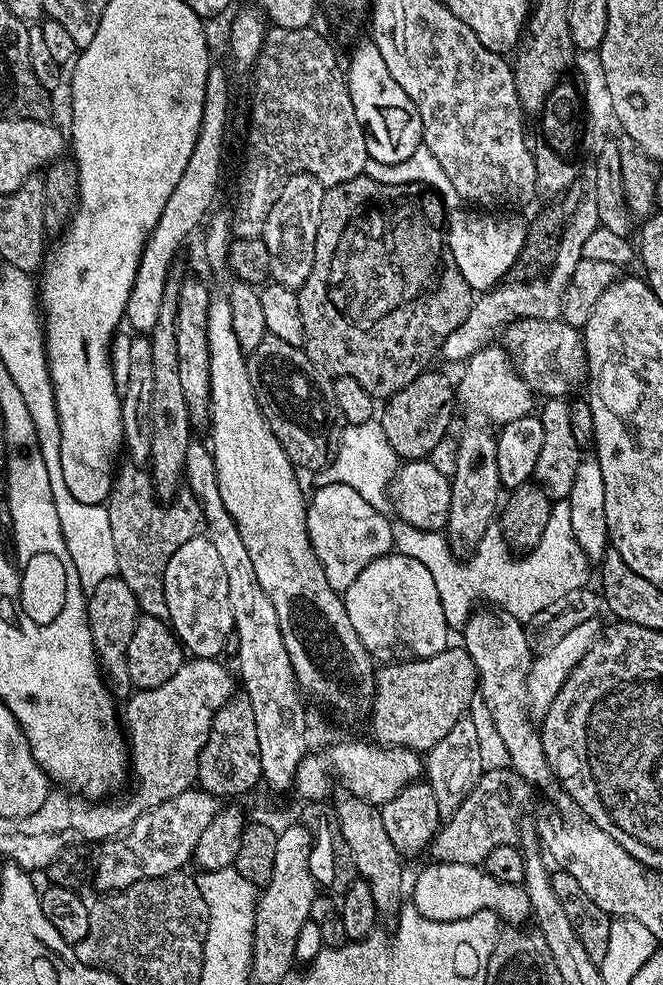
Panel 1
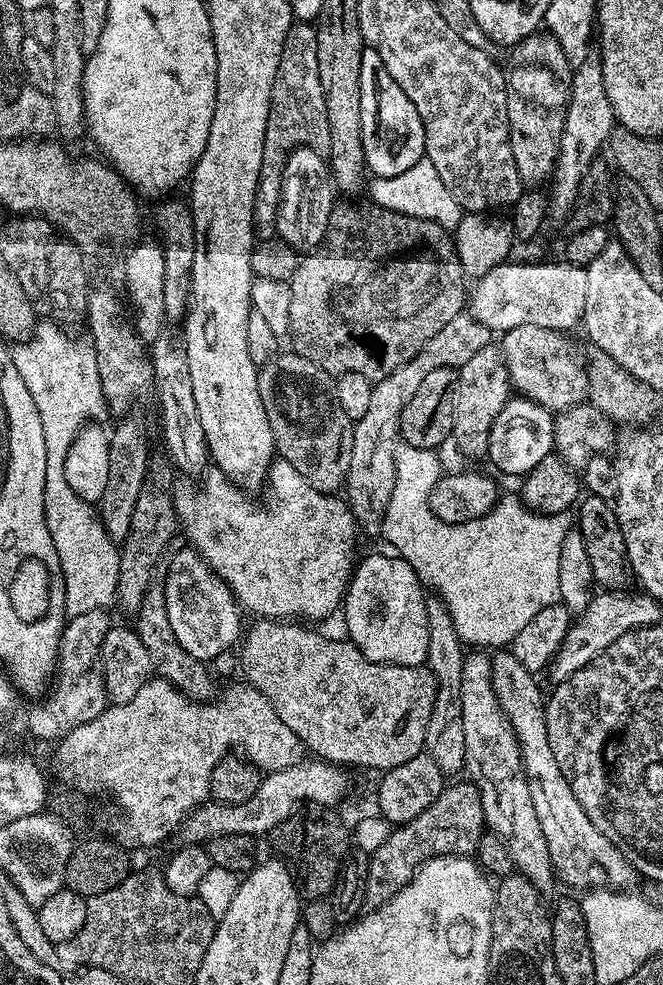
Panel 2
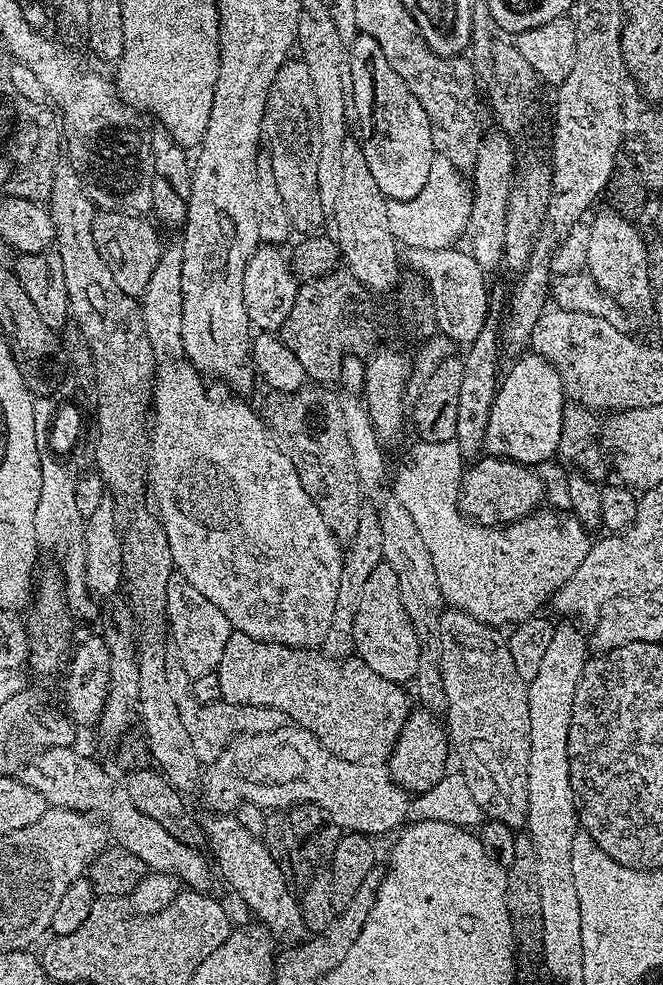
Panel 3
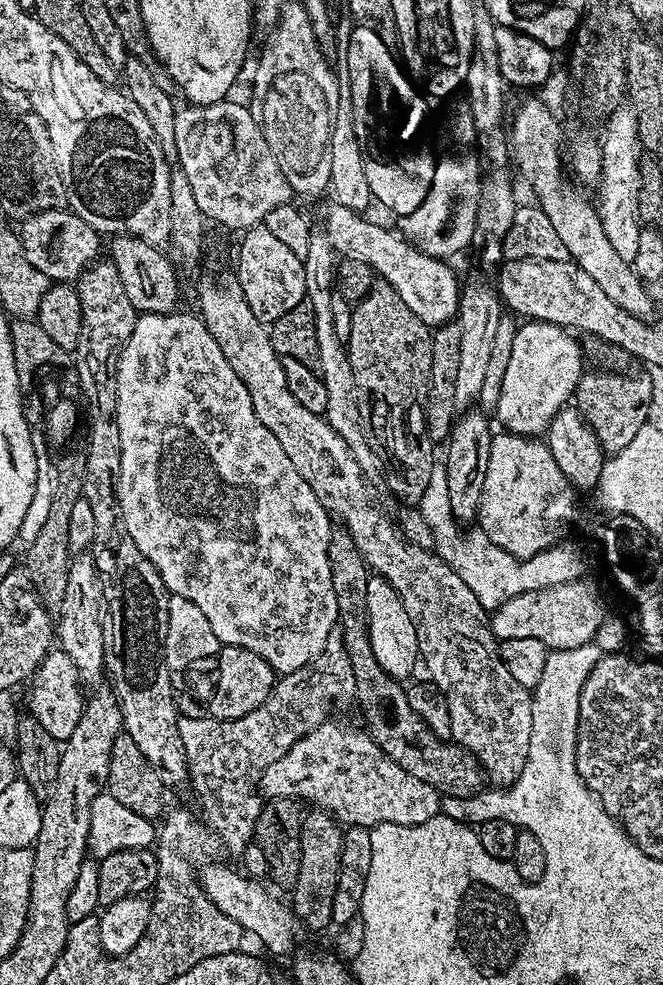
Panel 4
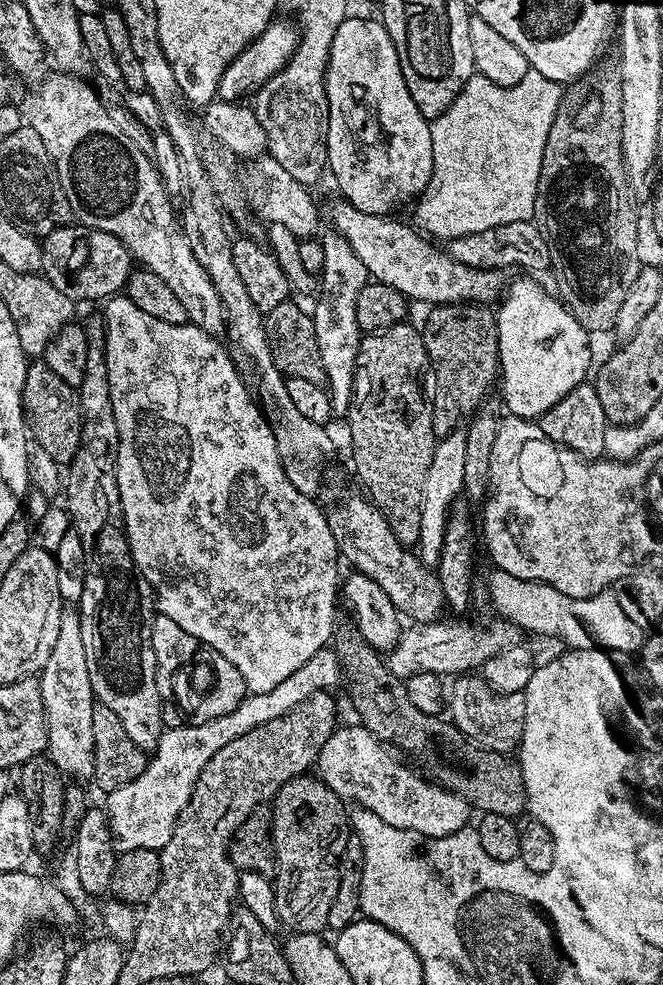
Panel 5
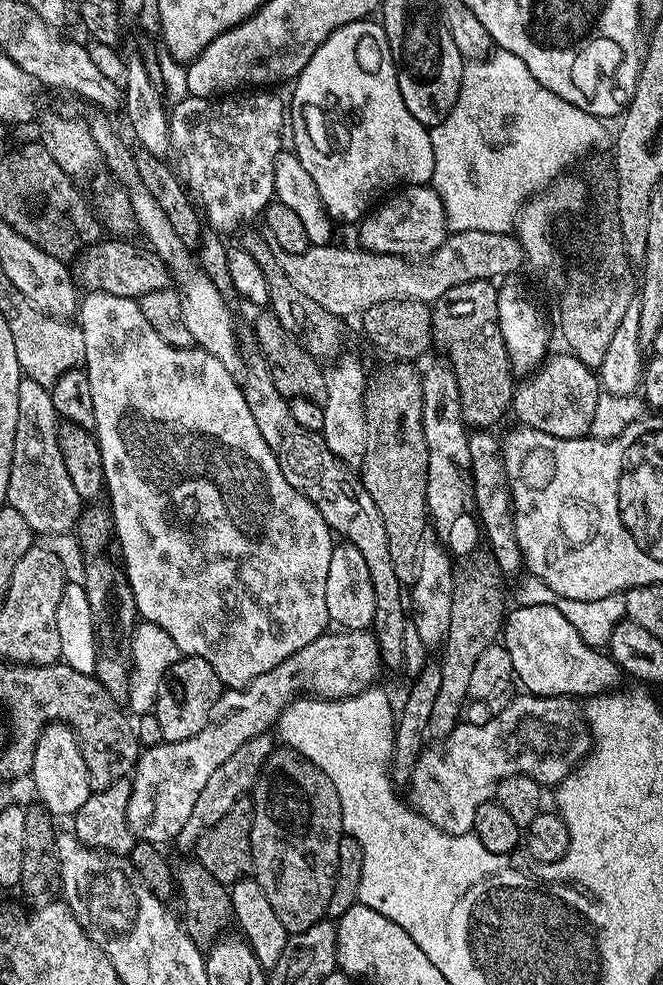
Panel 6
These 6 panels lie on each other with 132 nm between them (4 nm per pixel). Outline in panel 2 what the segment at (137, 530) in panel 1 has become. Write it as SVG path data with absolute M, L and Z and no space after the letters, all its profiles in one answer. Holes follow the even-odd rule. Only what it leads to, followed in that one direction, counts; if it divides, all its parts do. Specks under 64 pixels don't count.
M154 582L146 590L142 606L134 614L134 631L142 638L142 646L150 650L150 660L155 675L161 680L173 684L179 692L184 693L189 700L208 702L213 699L213 677L209 669L199 660L195 660L186 650L182 650L182 642L174 638L174 629L170 627L170 618L166 614L166 598L163 583Z

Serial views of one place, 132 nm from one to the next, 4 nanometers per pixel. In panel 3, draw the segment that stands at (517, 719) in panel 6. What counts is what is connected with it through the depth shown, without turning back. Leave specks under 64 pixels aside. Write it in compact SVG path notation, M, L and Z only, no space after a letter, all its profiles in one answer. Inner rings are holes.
M285 726L273 732L241 734L215 757L213 764L216 765L206 772L206 786L208 782L208 800L216 810L225 807L224 800L248 801L263 810L283 810L292 804L317 804L337 829L365 834L388 832L410 812L409 793L393 782L384 764L346 762L330 754L330 750L326 750L326 746L322 746L314 734L299 726Z

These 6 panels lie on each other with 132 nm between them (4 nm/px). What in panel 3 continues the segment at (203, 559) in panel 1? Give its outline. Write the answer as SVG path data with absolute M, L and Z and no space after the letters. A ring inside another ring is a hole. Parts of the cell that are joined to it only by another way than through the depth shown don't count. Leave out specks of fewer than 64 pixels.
M173 571L166 582L166 598L164 599L164 614L168 617L167 631L170 633L170 640L176 643L175 659L186 670L189 678L215 672L217 666L222 662L222 650L226 650L226 638L230 638L233 626L202 594L195 586L190 586L181 572Z

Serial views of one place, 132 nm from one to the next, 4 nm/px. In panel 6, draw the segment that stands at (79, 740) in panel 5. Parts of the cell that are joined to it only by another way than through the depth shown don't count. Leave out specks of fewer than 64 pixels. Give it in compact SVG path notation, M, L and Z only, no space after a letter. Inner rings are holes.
M57 722L44 727L36 740L36 747L32 749L31 780L37 794L40 795L39 803L56 818L75 816L76 811L85 804L86 798L92 796L86 758L82 758L76 735L67 724Z

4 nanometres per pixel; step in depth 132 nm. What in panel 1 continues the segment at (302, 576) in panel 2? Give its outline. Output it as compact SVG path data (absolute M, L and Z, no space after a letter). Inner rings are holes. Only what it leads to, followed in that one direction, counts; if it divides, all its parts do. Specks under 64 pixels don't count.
M321 483L319 487L307 501L308 533L326 574L326 582L330 582L332 589L342 594L350 582L354 582L354 578L358 578L358 574L370 566L370 562L393 551L394 524L387 520L383 511L366 502L351 486Z

